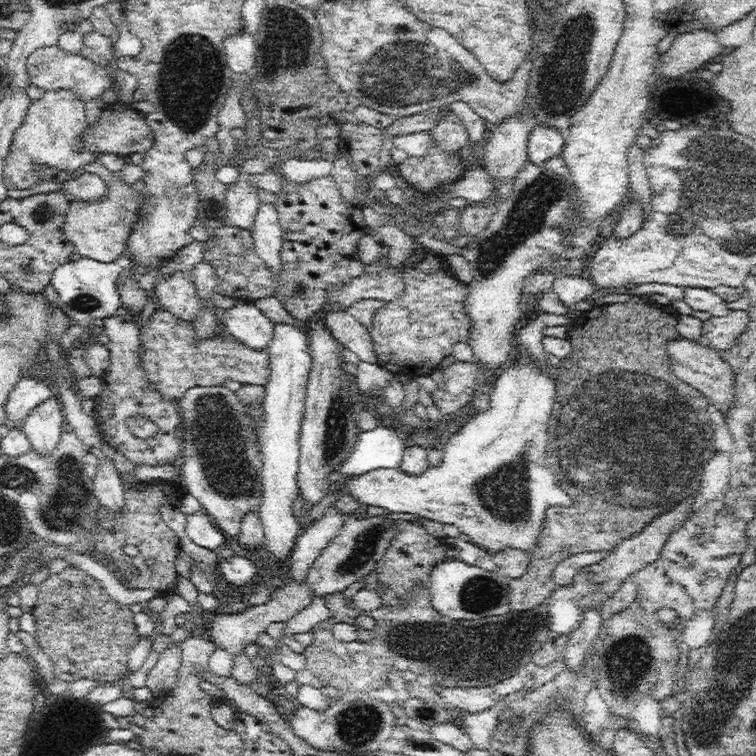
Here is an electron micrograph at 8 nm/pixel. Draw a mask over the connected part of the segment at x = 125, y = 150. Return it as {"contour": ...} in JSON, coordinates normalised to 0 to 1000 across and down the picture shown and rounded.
{"contour":[[[159,134],[151,136],[136,135],[135,151],[130,161],[116,165],[107,177],[110,192],[122,201],[148,201],[151,204],[172,205],[177,201],[192,202],[204,190],[204,179],[193,163],[192,152],[177,146],[172,138]]]}

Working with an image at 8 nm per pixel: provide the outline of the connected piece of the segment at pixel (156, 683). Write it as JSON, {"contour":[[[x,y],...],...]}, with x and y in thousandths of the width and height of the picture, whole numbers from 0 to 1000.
{"contour":[[[228,849],[210,865],[206,881],[198,884],[198,889],[196,889],[193,907],[201,914],[202,923],[212,922],[231,909],[238,877],[237,852]]]}

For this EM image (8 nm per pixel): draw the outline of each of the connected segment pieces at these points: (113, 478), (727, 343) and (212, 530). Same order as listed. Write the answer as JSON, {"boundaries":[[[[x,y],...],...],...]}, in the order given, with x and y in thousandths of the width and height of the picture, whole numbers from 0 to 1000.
{"boundaries":[[[[146,606],[130,607],[127,630],[123,632],[124,653],[132,663],[134,671],[155,679],[165,660],[165,642],[156,631],[153,615]]],[[[984,410],[966,411],[962,418],[942,418],[931,426],[929,446],[939,451],[939,456],[952,466],[962,466],[971,458],[975,447],[984,439],[992,425],[991,417]]],[[[269,673],[247,683],[245,705],[257,720],[284,730],[294,725],[298,716],[296,704],[280,690]]]]}

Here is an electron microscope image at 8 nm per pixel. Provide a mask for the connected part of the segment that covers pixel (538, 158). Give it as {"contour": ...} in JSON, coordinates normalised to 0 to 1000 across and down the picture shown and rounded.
{"contour":[[[709,164],[698,180],[698,212],[712,220],[720,220],[721,214],[742,204],[747,177],[728,165]]]}

